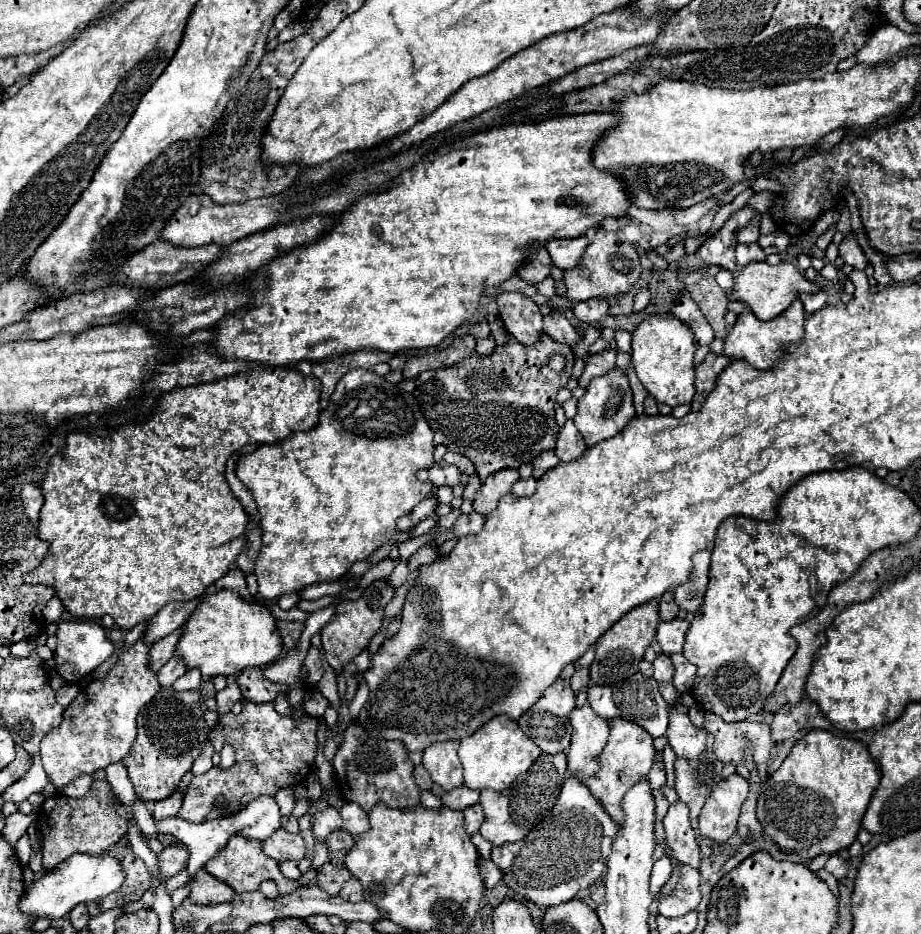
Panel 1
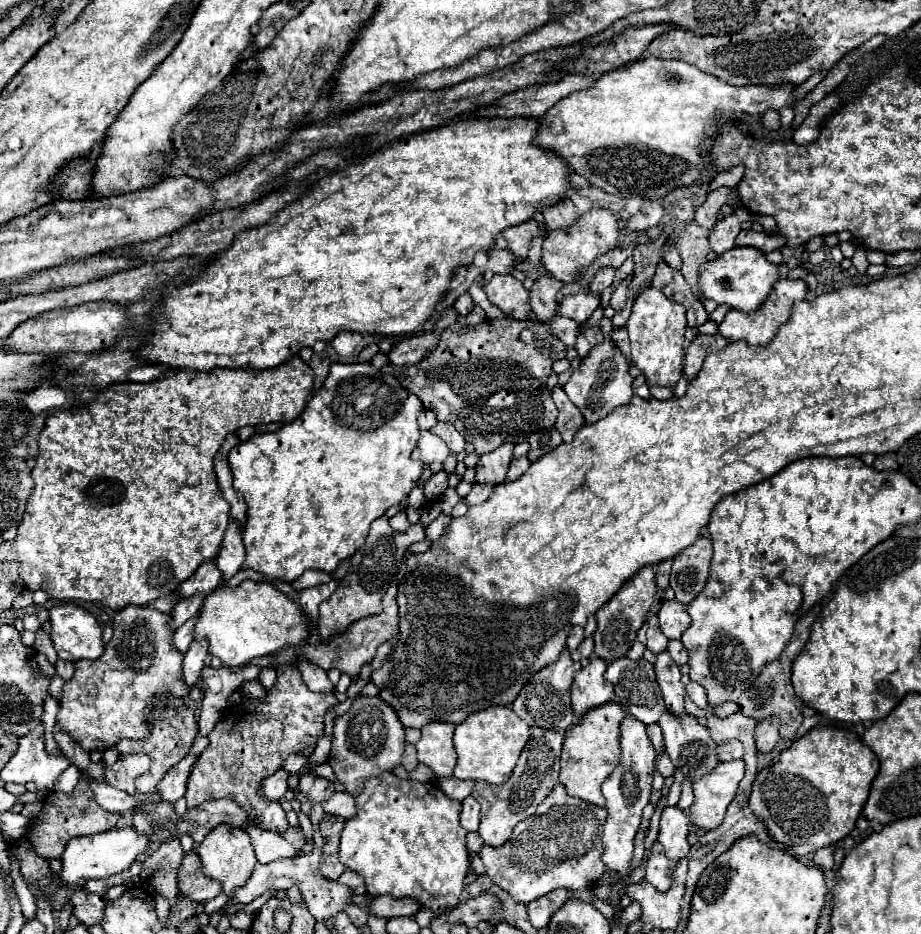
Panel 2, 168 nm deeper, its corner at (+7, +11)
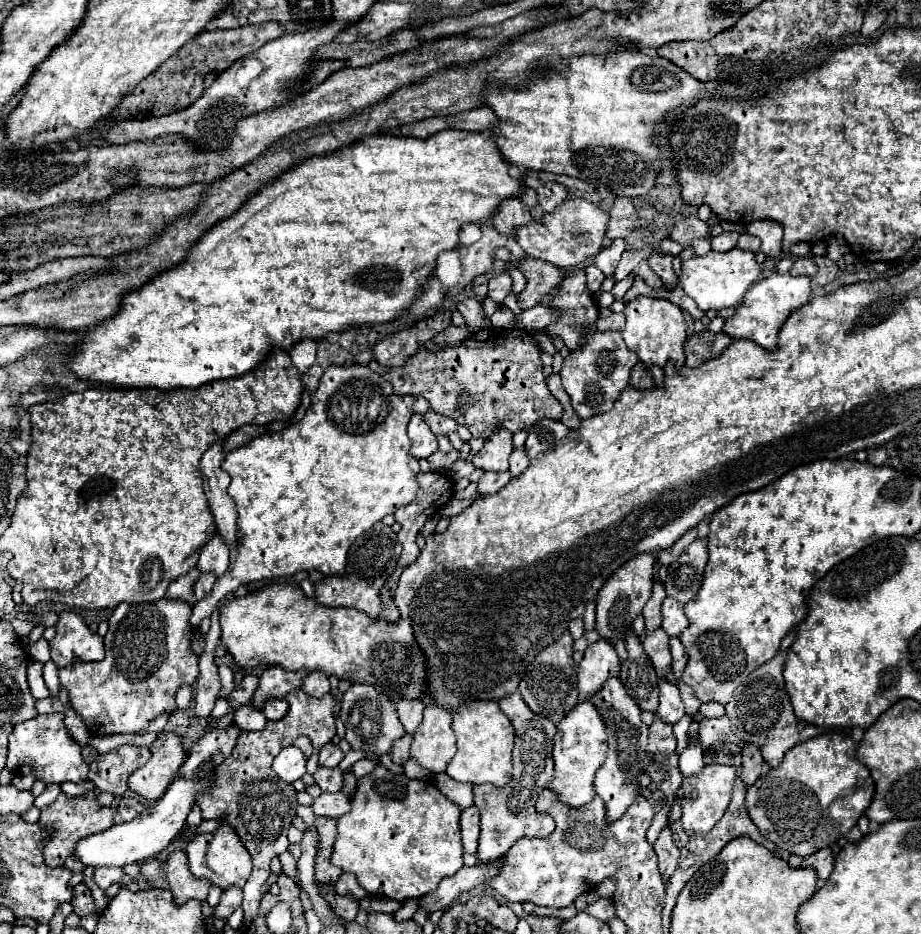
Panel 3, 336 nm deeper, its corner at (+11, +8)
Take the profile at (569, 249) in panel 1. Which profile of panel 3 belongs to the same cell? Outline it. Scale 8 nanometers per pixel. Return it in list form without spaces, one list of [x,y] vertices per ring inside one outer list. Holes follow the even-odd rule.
[[[542,183],[538,189],[538,203],[544,207],[544,213],[550,213],[560,201],[568,197],[568,191],[560,183]]]

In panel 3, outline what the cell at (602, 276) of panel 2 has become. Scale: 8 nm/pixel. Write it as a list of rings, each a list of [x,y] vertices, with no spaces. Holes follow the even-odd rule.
[[[617,238],[612,241],[612,245],[604,247],[596,257],[594,257],[594,265],[606,273],[606,277],[614,275],[614,269],[620,261],[620,255],[626,251],[626,241],[622,238]]]

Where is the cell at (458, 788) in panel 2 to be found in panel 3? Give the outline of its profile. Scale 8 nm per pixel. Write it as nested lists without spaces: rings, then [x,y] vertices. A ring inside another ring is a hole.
[[[438,773],[436,781],[438,781],[438,789],[452,803],[456,803],[460,809],[468,809],[468,807],[474,805],[474,793],[472,793],[472,785],[470,783],[458,783],[452,777],[448,777],[446,773]]]

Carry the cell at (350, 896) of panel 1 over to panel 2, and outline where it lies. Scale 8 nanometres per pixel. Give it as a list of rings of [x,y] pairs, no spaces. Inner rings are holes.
[[[346,870],[340,878],[338,878],[342,884],[346,884],[350,890],[352,890],[352,894],[366,894],[366,888],[364,888],[364,880],[356,874],[356,872],[352,872],[352,870]]]

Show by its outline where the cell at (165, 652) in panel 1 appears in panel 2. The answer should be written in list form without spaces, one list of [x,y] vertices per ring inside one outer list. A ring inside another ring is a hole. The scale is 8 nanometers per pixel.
[[[196,594],[196,596],[192,596],[192,598],[186,598],[186,600],[178,602],[178,604],[174,606],[174,610],[170,612],[168,628],[174,632],[174,630],[180,628],[186,620],[190,620],[192,616],[196,616],[198,610],[200,610],[200,606],[202,606],[202,600],[204,600],[204,596],[202,596],[202,594]]]

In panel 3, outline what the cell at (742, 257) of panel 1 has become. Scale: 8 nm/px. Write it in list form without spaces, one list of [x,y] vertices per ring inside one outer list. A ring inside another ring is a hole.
[[[742,233],[740,235],[740,241],[738,241],[738,249],[744,249],[744,251],[760,251],[760,239],[754,237],[754,235],[748,235],[748,233]]]

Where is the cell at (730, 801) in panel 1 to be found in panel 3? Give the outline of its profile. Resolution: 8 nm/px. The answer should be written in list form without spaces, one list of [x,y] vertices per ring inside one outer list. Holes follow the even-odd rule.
[[[706,765],[698,775],[694,777],[686,777],[678,789],[678,799],[682,801],[682,827],[684,831],[690,833],[700,833],[700,831],[710,831],[720,817],[724,815],[728,803],[730,803],[730,795],[732,795],[732,785],[738,777],[738,771],[734,767],[728,765]]]

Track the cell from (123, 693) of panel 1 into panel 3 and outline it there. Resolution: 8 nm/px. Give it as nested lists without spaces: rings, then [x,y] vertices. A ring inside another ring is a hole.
[[[160,599],[160,601],[154,601],[154,603],[138,603],[138,605],[130,605],[130,603],[120,603],[112,617],[110,617],[110,627],[108,627],[108,633],[104,635],[104,641],[106,643],[106,657],[104,661],[100,663],[72,663],[68,667],[62,667],[60,669],[60,683],[62,687],[68,691],[68,697],[70,697],[70,703],[72,703],[72,709],[84,717],[84,723],[88,727],[88,731],[92,735],[114,735],[114,733],[138,733],[142,729],[148,727],[148,723],[160,715],[160,713],[166,713],[166,711],[174,711],[174,695],[178,691],[180,685],[192,685],[196,681],[196,675],[198,675],[198,657],[192,647],[190,647],[190,635],[192,635],[192,627],[188,625],[188,617],[192,615],[192,605],[182,601],[182,599]]]

